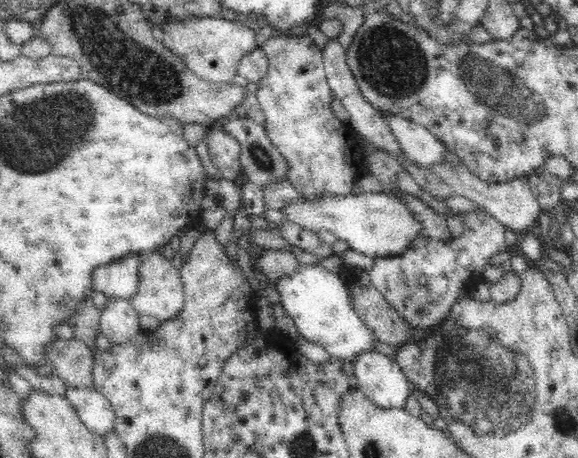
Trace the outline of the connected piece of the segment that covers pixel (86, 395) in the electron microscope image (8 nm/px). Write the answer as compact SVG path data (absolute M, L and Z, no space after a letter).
M68 386L66 397L78 408L82 422L94 433L116 434L116 410L112 400L96 389L74 389Z

